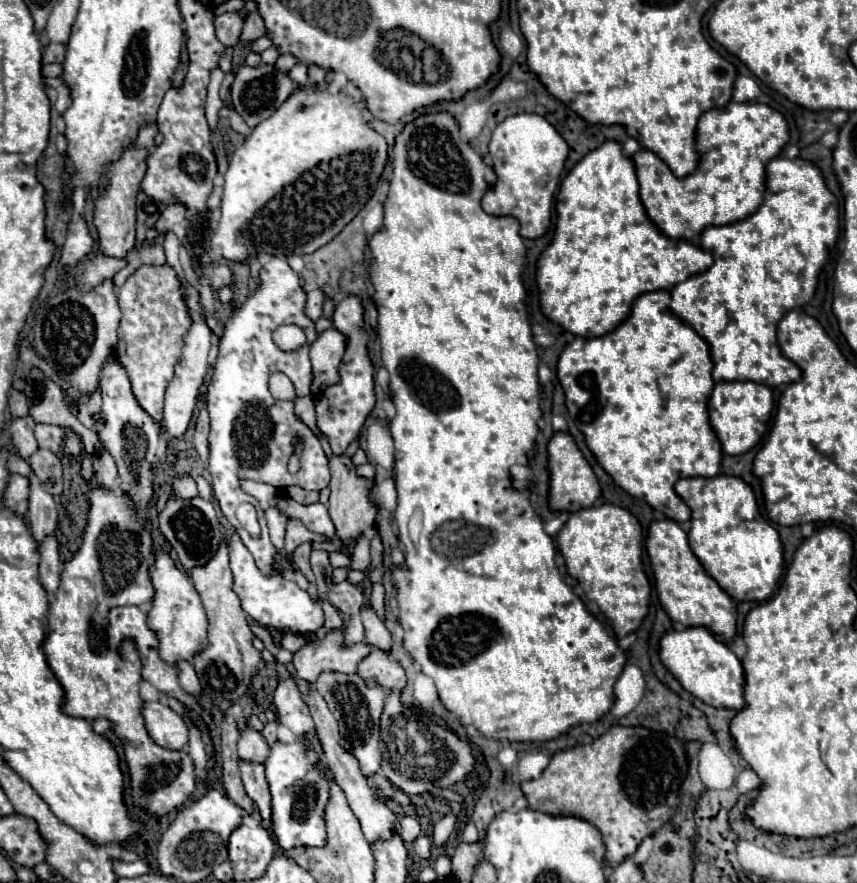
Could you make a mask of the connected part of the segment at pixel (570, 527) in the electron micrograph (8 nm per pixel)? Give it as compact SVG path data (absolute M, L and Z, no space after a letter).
M599 505L599 507L581 509L577 513L571 513L567 523L559 531L557 549L565 559L567 573L579 581L587 599L597 603L599 613L611 625L613 633L617 637L625 637L625 635L633 633L639 627L639 623L643 621L643 617L647 615L649 597L651 597L649 579L641 565L641 553L643 553L641 549L643 547L641 547L641 525L637 523L637 519L629 511L625 511L617 505Z

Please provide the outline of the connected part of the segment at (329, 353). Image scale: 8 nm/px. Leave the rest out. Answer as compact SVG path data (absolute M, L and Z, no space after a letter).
M333 327L323 331L317 341L311 345L311 365L313 365L313 379L311 379L311 395L321 395L327 387L337 383L337 367L341 363L341 355L345 351L345 337L335 331Z

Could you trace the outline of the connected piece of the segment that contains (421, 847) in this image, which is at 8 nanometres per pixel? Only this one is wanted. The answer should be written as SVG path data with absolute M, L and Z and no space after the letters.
M419 835L413 841L413 851L419 859L429 859L431 857L431 847L433 847L433 843L431 843L431 837L427 837L427 835Z

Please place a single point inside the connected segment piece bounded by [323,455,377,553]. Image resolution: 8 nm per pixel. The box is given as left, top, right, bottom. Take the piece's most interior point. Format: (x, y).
(352, 513)

